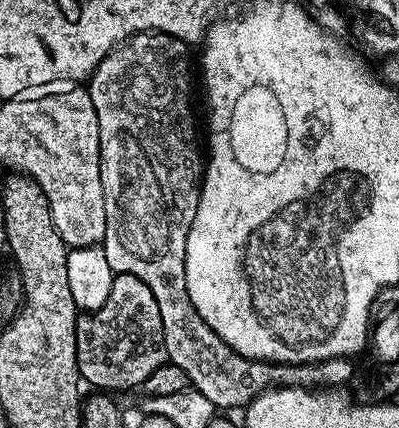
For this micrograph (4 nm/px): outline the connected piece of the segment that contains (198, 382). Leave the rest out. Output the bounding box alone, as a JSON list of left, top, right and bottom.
[87,31,355,409]

